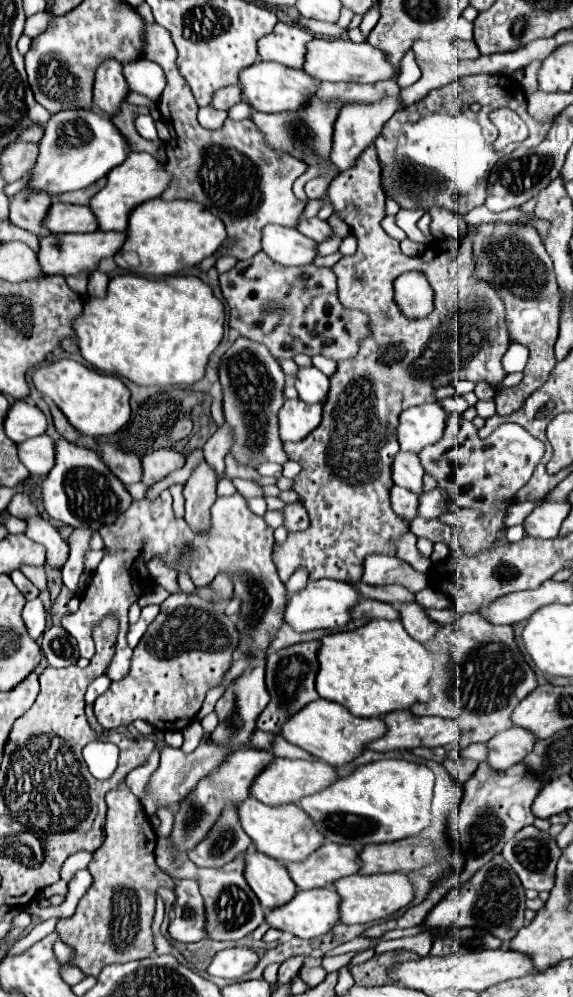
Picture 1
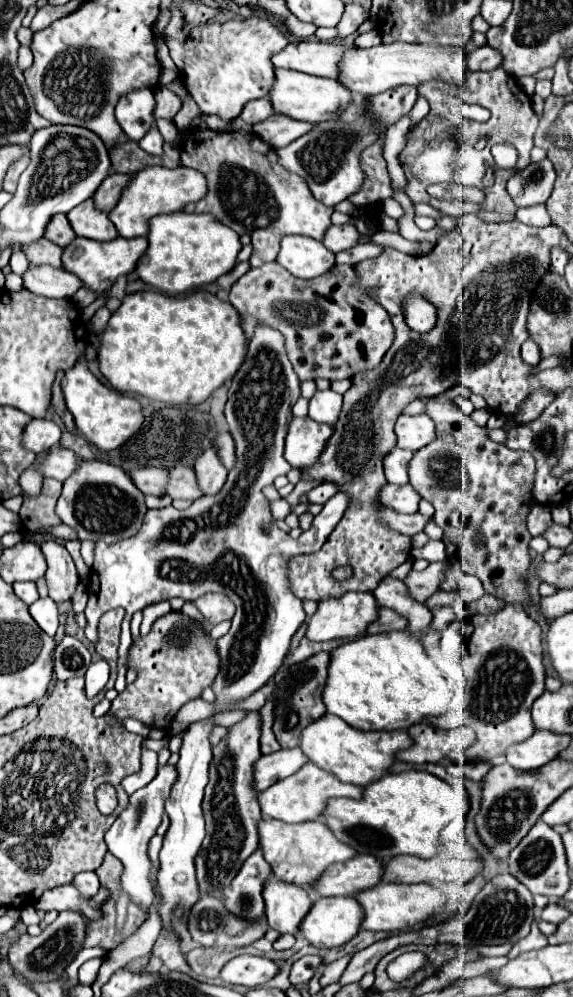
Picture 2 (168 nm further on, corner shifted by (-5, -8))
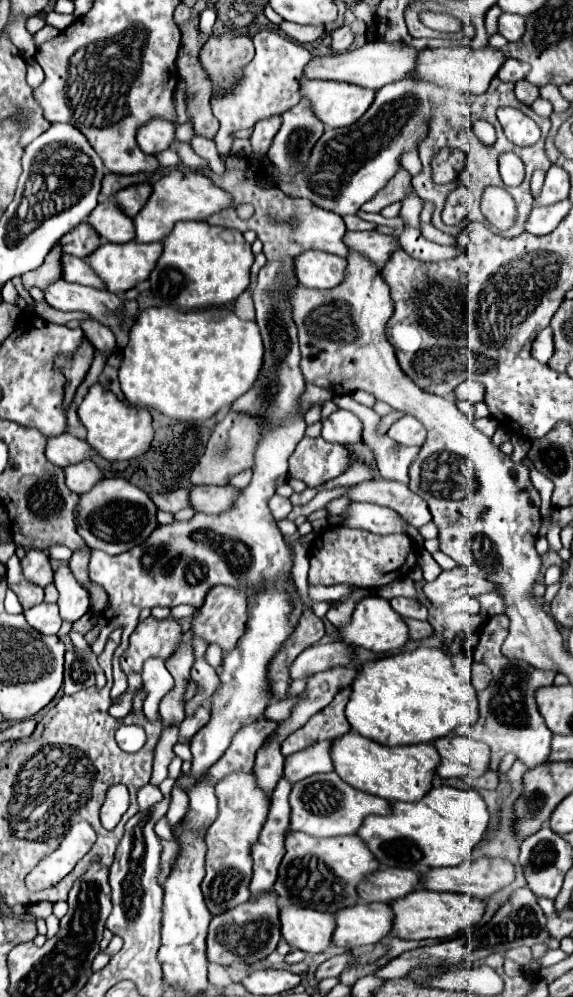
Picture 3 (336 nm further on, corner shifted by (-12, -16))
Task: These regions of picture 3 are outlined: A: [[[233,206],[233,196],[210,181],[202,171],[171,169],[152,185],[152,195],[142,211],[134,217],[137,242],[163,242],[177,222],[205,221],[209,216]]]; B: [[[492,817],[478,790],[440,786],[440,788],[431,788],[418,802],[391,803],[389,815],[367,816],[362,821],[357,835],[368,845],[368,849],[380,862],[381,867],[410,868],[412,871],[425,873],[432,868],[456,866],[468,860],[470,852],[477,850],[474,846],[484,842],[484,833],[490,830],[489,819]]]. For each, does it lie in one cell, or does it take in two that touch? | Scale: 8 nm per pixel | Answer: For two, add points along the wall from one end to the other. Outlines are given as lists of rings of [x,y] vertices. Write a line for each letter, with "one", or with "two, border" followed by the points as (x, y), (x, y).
A: one
B: one

